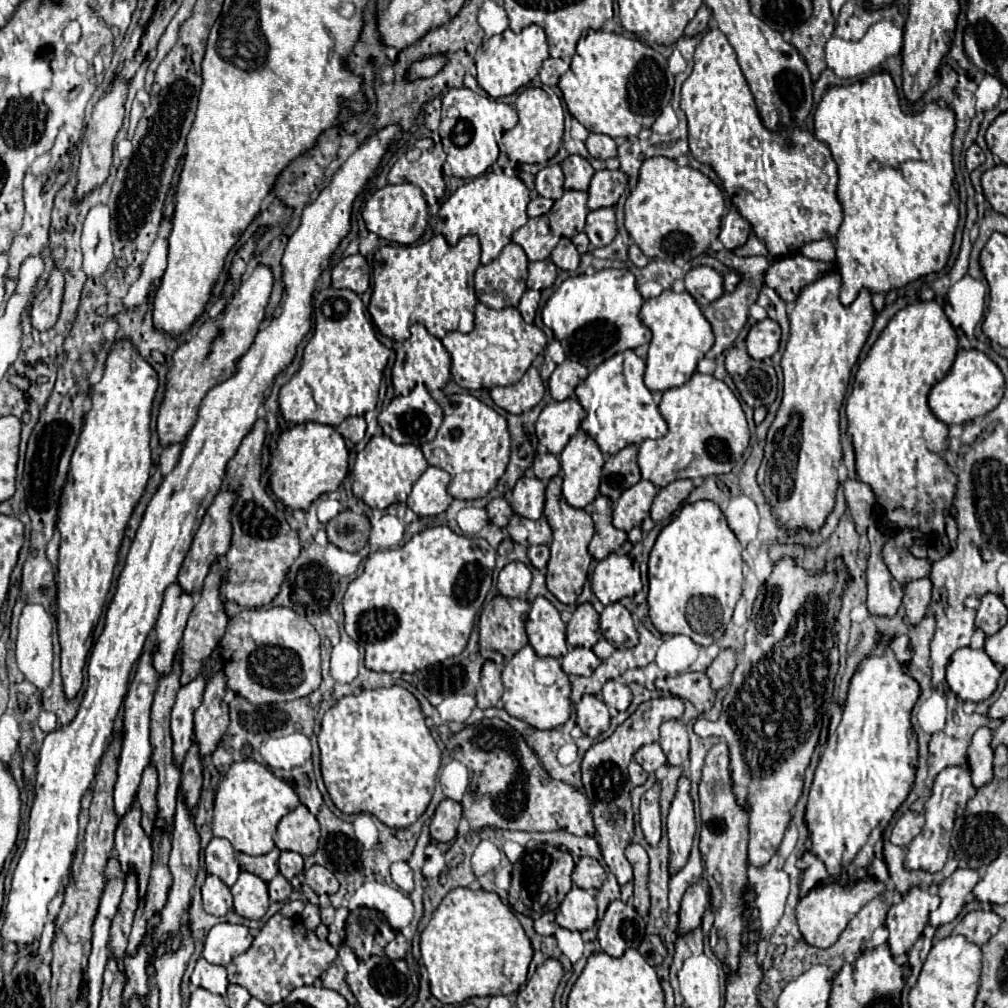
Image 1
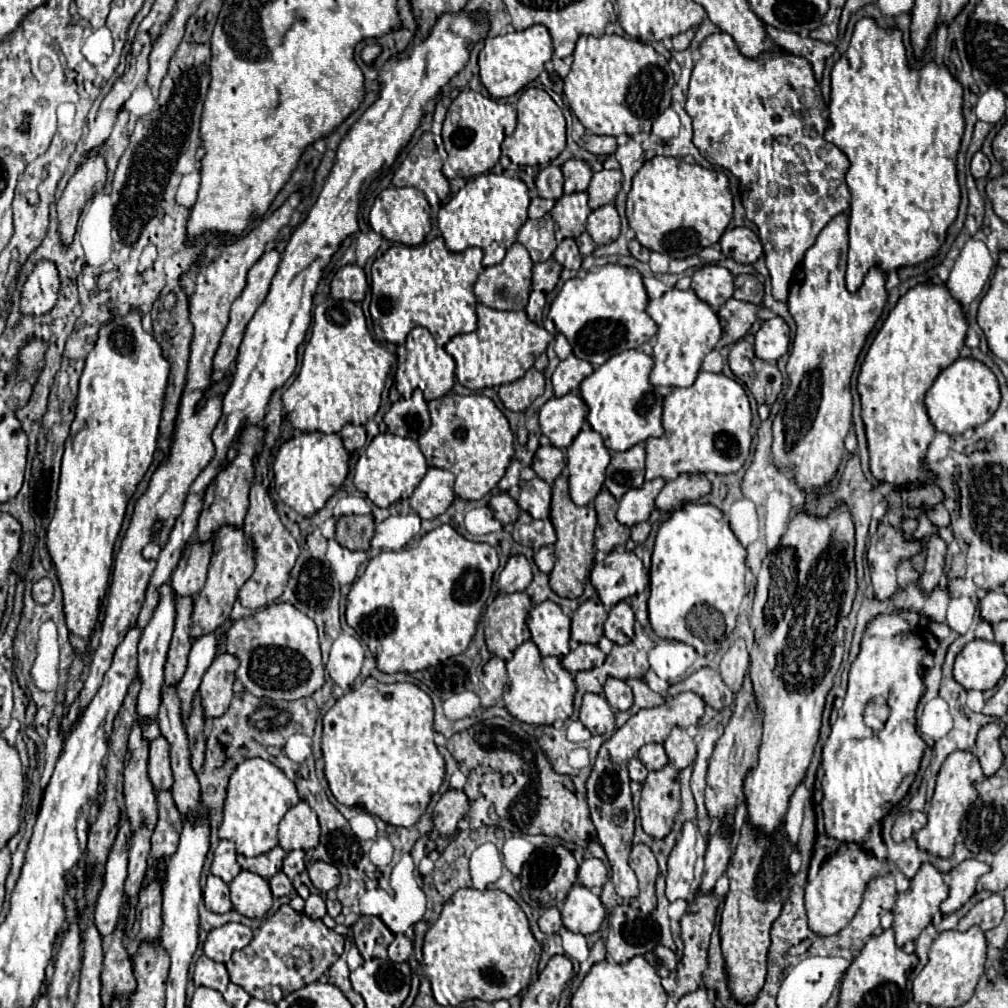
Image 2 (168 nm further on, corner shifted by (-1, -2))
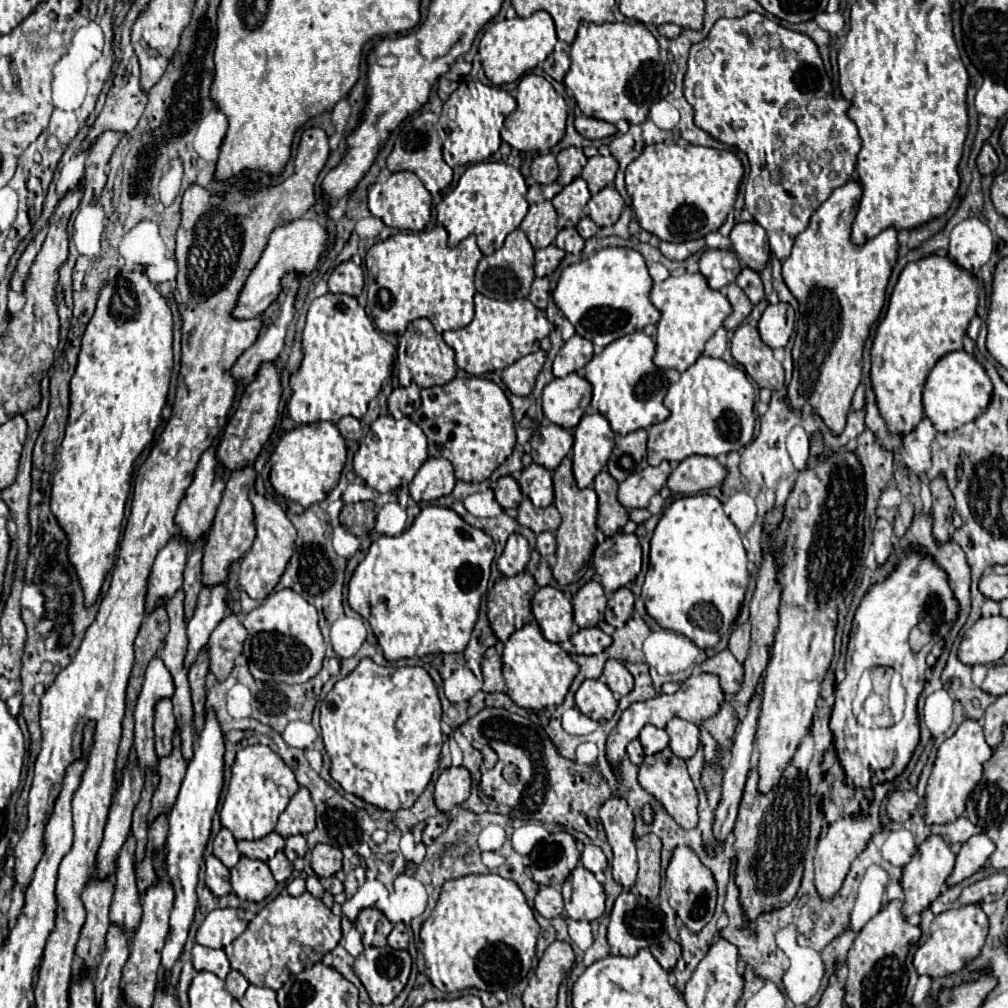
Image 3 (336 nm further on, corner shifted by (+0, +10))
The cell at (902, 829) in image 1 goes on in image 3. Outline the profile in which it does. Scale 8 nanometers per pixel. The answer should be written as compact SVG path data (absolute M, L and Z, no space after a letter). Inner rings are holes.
M894 792L888 798L888 818L902 824L906 822L916 810L920 808L920 798L916 796L916 792Z

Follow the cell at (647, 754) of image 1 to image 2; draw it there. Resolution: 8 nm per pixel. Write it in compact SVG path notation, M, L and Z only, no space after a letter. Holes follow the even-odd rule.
M645 744L639 750L639 760L645 764L647 770L661 770L667 764L667 754L663 744Z

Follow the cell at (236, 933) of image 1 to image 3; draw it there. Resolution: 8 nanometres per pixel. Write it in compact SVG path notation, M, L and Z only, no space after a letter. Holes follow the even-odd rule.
M242 908L212 910L198 928L196 942L208 948L224 948L236 940L246 930L246 926L248 922Z

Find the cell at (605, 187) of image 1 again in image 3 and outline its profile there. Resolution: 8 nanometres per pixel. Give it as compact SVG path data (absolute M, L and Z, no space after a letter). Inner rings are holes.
M594 156L588 158L588 164L582 170L582 178L588 182L588 188L592 194L600 192L608 184L614 182L614 176L618 172L618 162L614 156Z

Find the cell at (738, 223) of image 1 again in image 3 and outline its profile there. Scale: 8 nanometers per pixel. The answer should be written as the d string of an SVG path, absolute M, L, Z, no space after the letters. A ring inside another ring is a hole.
M738 222L730 232L732 248L752 270L762 270L770 258L768 236L756 222Z

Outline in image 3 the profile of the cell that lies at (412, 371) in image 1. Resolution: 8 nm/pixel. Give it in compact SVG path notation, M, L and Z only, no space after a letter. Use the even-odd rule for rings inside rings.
M428 318L414 320L399 338L397 370L399 383L403 387L408 387L412 383L418 384L420 388L444 386L456 376L454 350L442 340L442 336L434 330L434 326L430 324Z

